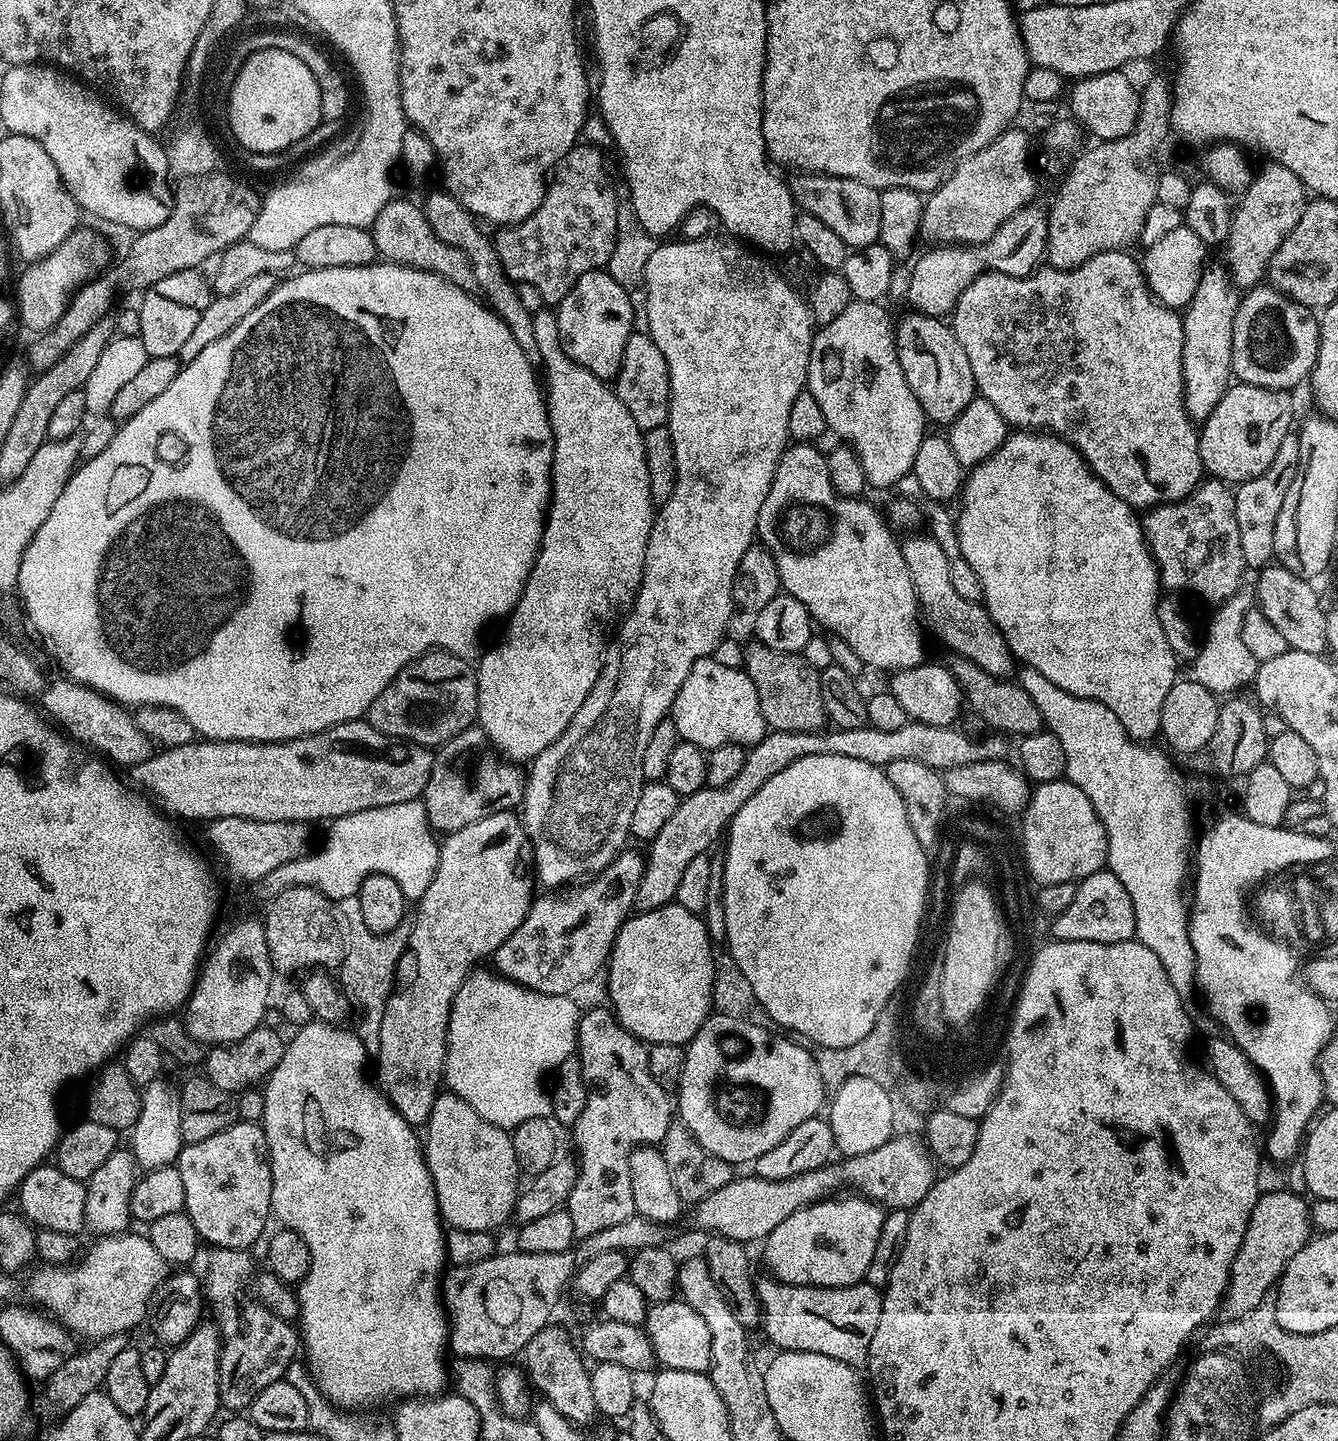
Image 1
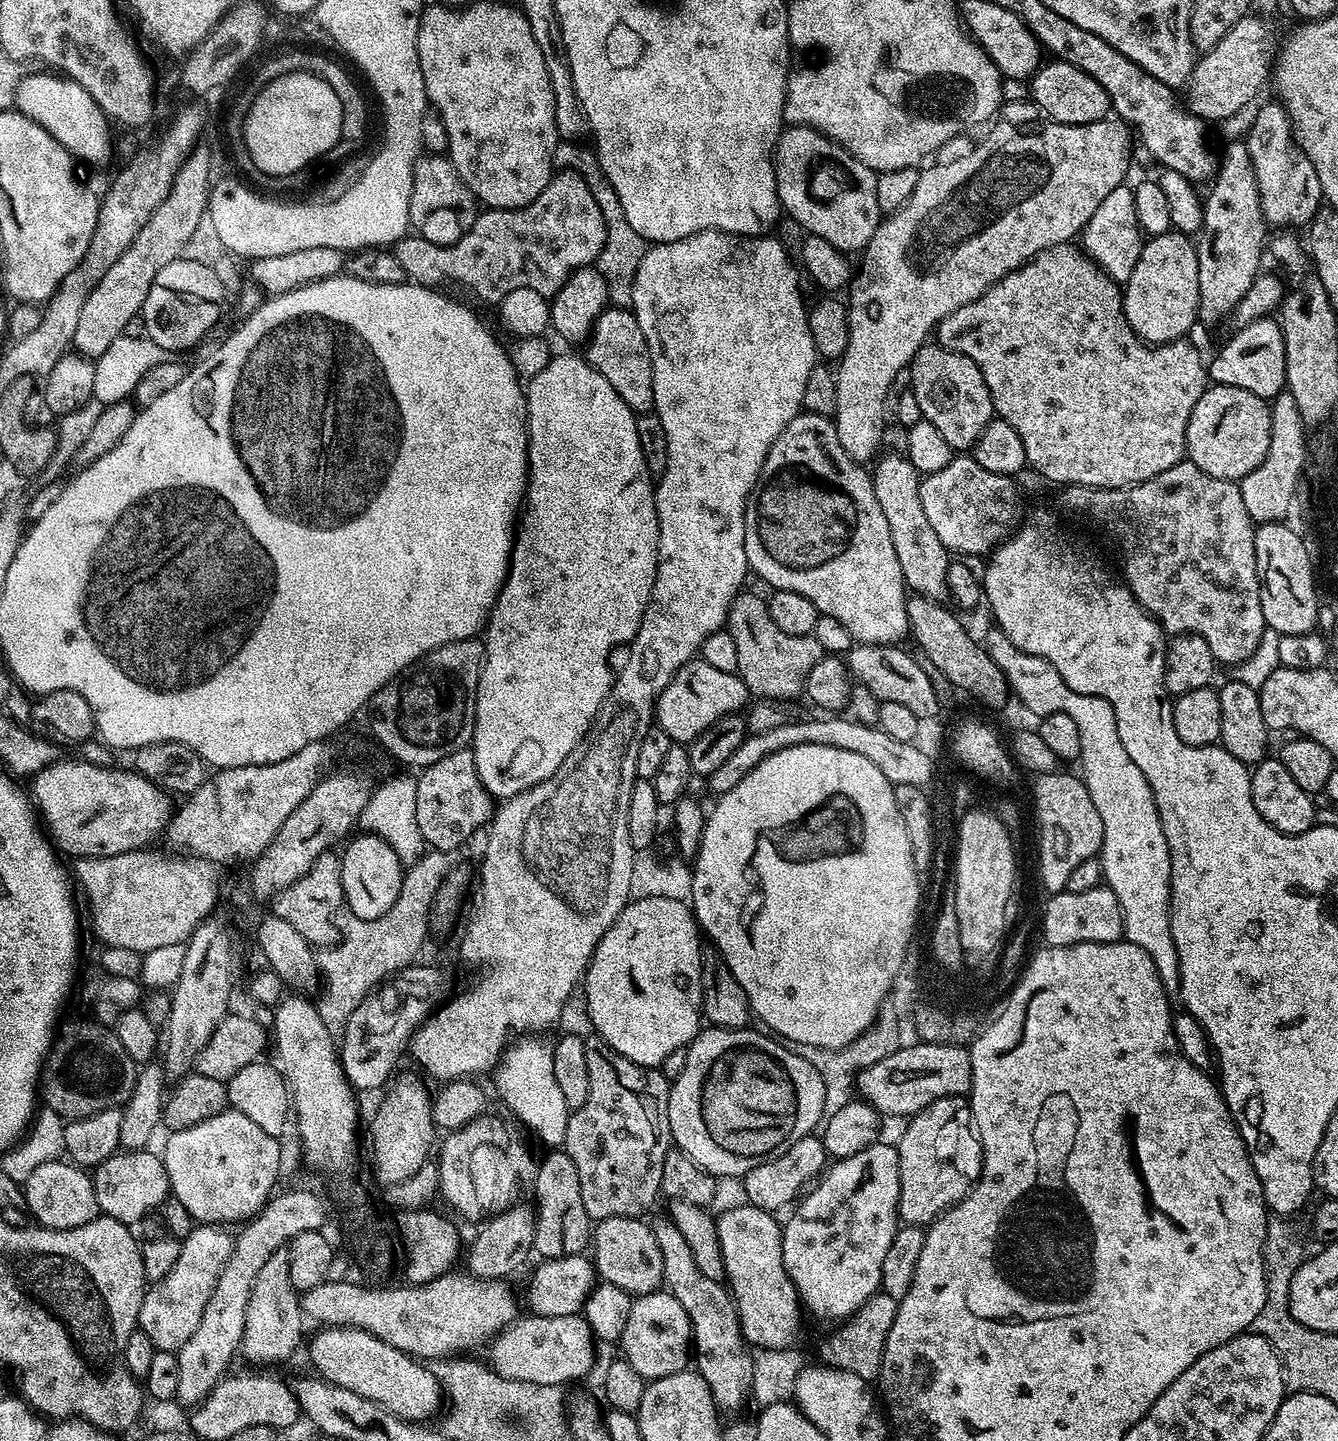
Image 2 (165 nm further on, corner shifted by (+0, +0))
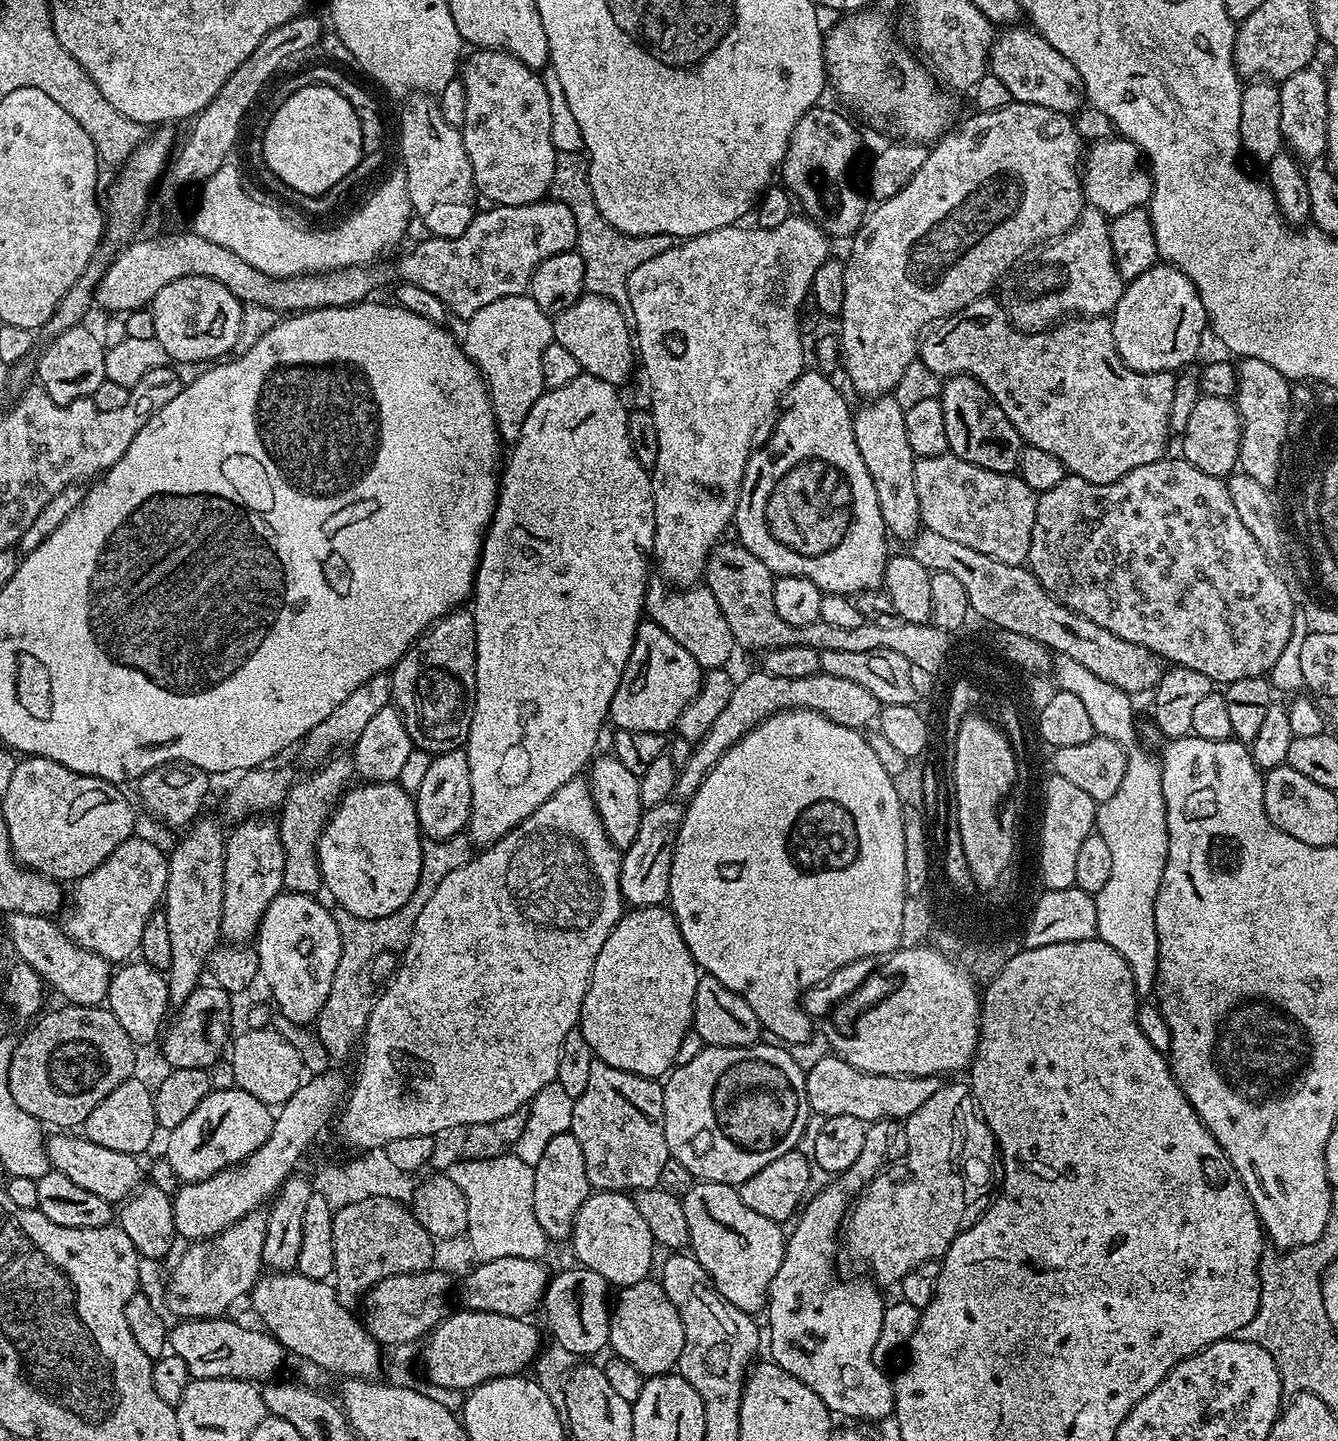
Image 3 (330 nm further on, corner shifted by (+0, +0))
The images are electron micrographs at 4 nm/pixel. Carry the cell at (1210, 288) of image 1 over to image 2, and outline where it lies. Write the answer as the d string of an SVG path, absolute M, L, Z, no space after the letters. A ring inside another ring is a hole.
M1243 139L1232 140L1224 148L1215 169L1212 189L1204 201L1204 226L1198 233L1198 290L1200 291L1199 319L1216 324L1227 317L1261 275L1260 259L1266 256L1266 225L1254 166L1250 162L1248 145Z

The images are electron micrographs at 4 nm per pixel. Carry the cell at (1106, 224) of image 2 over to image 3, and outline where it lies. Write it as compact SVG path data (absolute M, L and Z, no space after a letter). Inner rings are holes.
M1085 206L1070 230L1037 247L1023 263L1016 263L1000 277L1000 306L1016 329L1043 332L1046 326L1063 321L1069 314L1076 318L1107 317L1116 309L1126 282L1116 269L1114 250L1110 250L1109 223L1109 217L1097 208Z

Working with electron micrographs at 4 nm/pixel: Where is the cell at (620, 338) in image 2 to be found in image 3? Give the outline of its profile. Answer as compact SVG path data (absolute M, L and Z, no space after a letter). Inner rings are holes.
M593 292L579 296L566 310L552 317L552 339L575 358L581 373L623 386L638 368L638 349L634 343L634 328L625 309L610 298Z

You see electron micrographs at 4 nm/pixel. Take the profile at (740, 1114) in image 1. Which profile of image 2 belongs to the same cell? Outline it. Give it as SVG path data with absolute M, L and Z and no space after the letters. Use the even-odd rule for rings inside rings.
M701 1027L699 1034L688 1045L686 1066L682 1074L671 1081L668 1090L668 1121L672 1144L684 1152L701 1168L715 1178L736 1176L743 1178L754 1166L786 1154L794 1142L809 1135L825 1115L824 1083L810 1062L790 1054L779 1039L763 1031L751 1032L751 1027Z

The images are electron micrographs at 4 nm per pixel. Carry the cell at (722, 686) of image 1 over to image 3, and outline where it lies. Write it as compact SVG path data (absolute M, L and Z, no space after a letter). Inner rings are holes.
M641 619L634 646L630 650L630 658L626 662L626 670L622 670L622 682L618 682L618 690L614 690L614 698L610 702L608 720L616 723L619 730L650 730L651 732L667 733L675 729L678 714L686 710L686 706L700 693L700 681L702 669L694 658L690 658L687 650L682 650L662 626L658 626L653 620Z

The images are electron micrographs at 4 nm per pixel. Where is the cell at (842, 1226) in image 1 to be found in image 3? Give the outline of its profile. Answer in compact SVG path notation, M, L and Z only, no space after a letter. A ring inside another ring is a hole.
M871 1121L858 1162L839 1173L833 1184L826 1185L799 1209L784 1246L784 1261L768 1291L766 1317L772 1335L771 1359L798 1382L810 1386L829 1412L837 1417L849 1416L852 1422L884 1420L887 1416L889 1419L894 1412L892 1380L872 1360L886 1300L880 1297L881 1289L871 1279L843 1280L836 1273L836 1240L838 1244L850 1205L863 1193L860 1191L879 1174L880 1168L907 1154L908 1139L901 1121Z

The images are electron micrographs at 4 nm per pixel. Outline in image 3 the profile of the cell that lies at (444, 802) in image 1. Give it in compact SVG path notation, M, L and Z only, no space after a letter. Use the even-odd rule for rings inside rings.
M457 750L433 755L430 770L426 770L425 776L422 777L422 786L416 788L414 799L420 831L427 839L446 840L463 833L468 827L468 819L472 817L472 787L470 786L470 762L467 751Z

